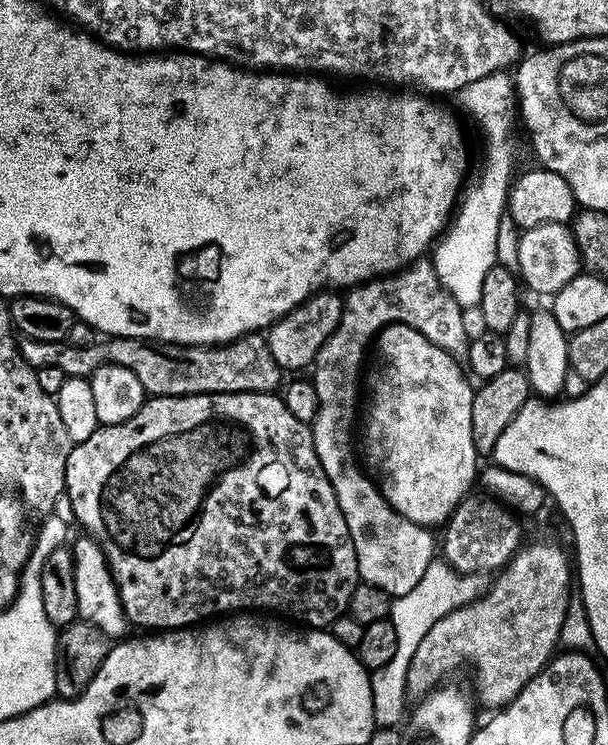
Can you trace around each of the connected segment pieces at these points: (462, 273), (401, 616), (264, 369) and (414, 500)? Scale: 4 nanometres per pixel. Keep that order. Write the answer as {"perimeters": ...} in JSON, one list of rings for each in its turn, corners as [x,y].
{"perimeters":[[[[507,71],[495,72],[478,82],[470,82],[470,86],[459,92],[458,100],[480,123],[488,139],[484,144],[484,169],[473,184],[471,181],[467,185],[454,217],[443,235],[435,241],[430,259],[450,298],[454,298],[461,308],[469,308],[480,303],[482,282],[498,262],[500,216],[502,220],[508,207],[508,190],[517,171],[516,148],[508,137],[512,132],[512,116],[514,120],[518,108],[516,85]]],[[[436,558],[426,570],[426,574],[422,574],[422,582],[418,582],[418,586],[410,590],[410,594],[402,594],[393,599],[390,619],[394,630],[398,630],[398,651],[394,653],[394,658],[390,658],[390,662],[386,662],[386,666],[382,666],[370,676],[372,709],[379,727],[393,727],[392,712],[405,711],[406,676],[410,670],[410,658],[414,658],[414,650],[418,650],[418,642],[422,642],[426,630],[430,630],[430,626],[434,626],[438,618],[446,618],[446,614],[480,599],[485,592],[486,580],[483,575],[458,573],[443,559]]],[[[251,332],[229,344],[161,344],[150,340],[114,336],[79,348],[67,342],[19,341],[22,358],[31,368],[58,366],[65,376],[91,378],[103,364],[122,366],[142,382],[145,393],[153,396],[197,396],[219,392],[270,392],[281,387],[282,369],[270,354],[267,335]]],[[[405,324],[386,325],[376,337],[374,348],[380,353],[376,356],[376,369],[368,380],[368,388],[366,380],[366,396],[368,392],[372,399],[368,404],[368,417],[364,420],[367,467],[380,471],[379,490],[388,505],[402,514],[402,518],[424,528],[443,525],[473,491],[478,480],[478,453],[470,430],[473,385],[468,385],[469,377],[453,353],[442,350],[430,342],[430,338]]]]}

